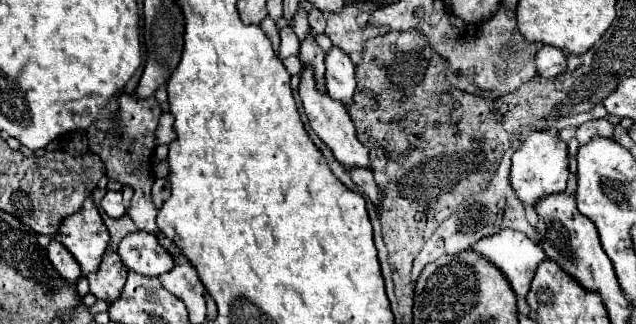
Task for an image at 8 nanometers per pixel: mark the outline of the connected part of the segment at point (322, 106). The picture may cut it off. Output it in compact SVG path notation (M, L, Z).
M303 68L301 72L301 86L299 86L299 96L303 100L305 106L305 114L309 118L309 124L313 128L313 132L333 150L335 158L339 164L343 164L347 170L351 168L365 168L365 170L373 170L371 168L371 158L369 158L369 148L365 148L359 140L357 140L357 130L349 118L349 112L343 104L337 104L337 100L329 100L327 94L317 92L315 88L315 80L311 74L311 68Z

